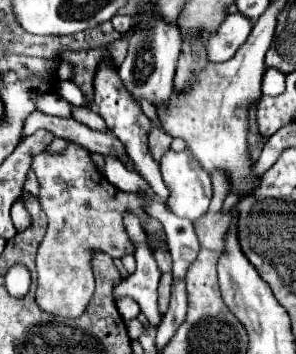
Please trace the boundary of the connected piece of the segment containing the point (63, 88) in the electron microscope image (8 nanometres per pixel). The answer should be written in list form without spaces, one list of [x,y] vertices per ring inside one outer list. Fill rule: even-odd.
[[[60,81],[58,83],[58,95],[62,99],[66,99],[68,103],[72,103],[72,105],[78,105],[78,107],[86,105],[86,99],[84,99],[82,91],[72,81]]]

